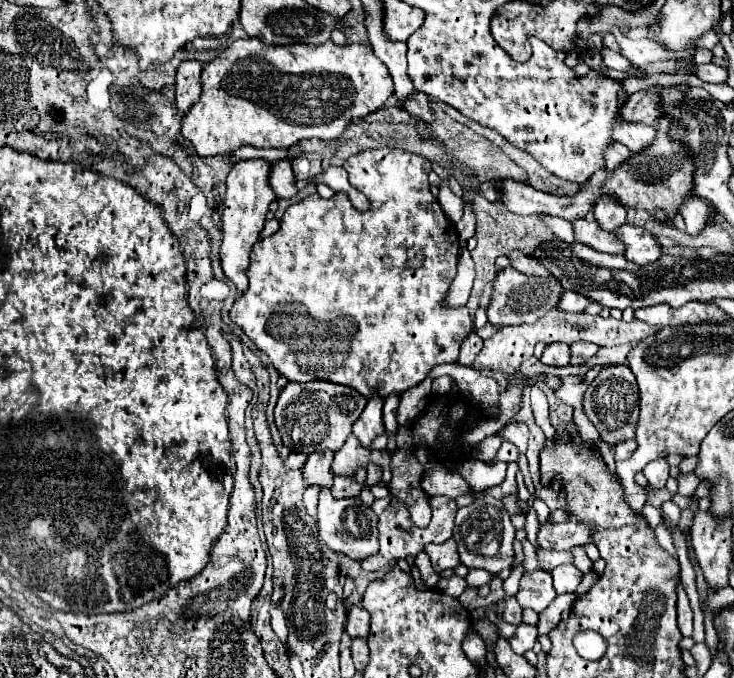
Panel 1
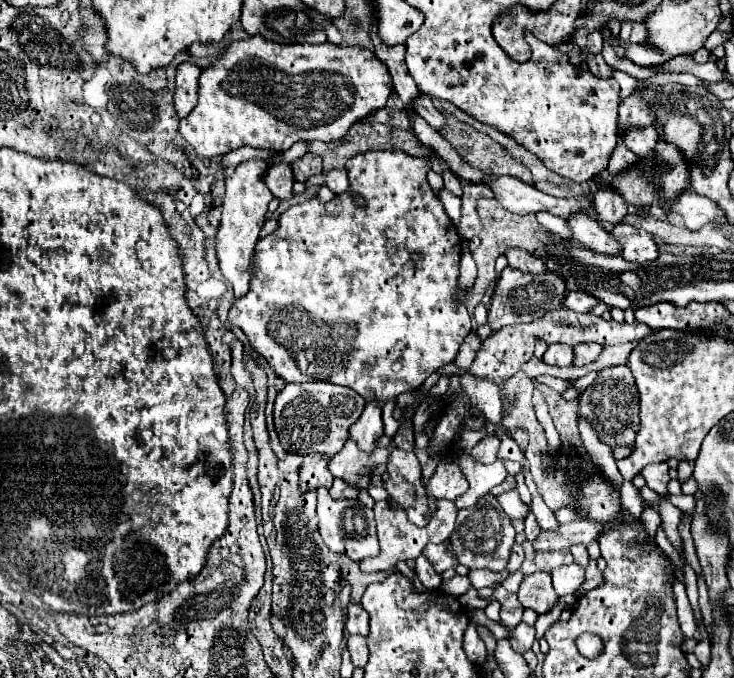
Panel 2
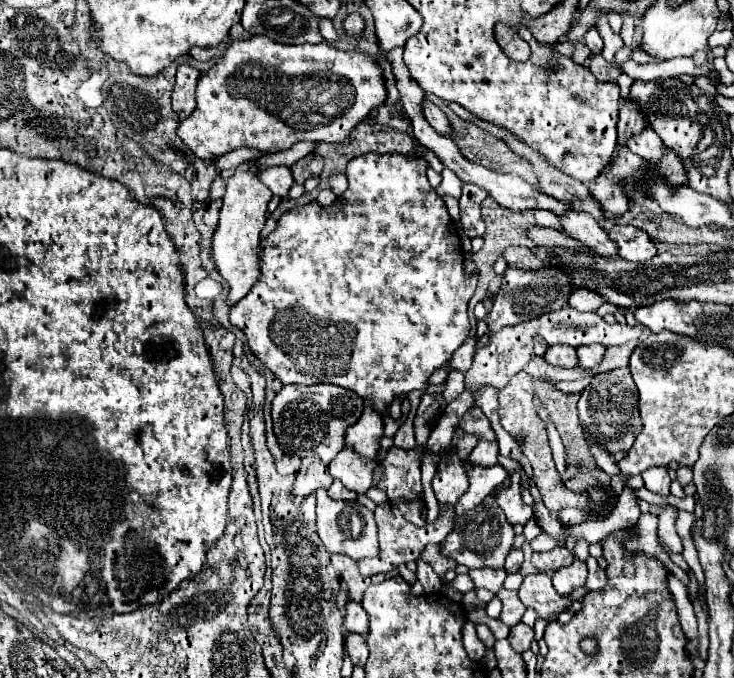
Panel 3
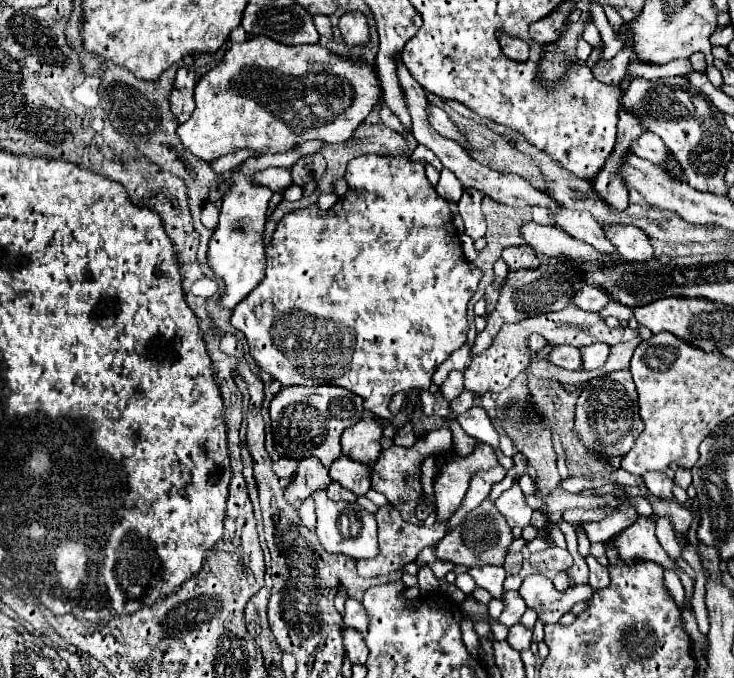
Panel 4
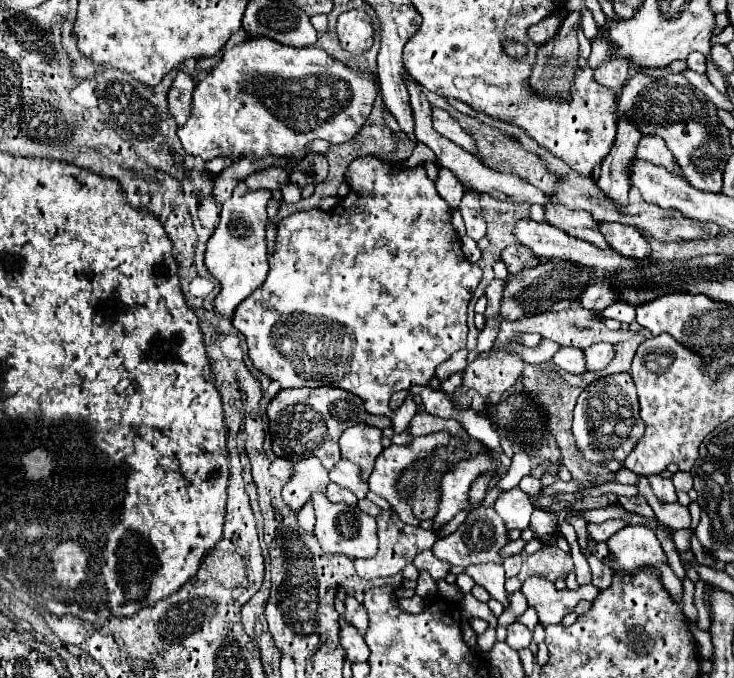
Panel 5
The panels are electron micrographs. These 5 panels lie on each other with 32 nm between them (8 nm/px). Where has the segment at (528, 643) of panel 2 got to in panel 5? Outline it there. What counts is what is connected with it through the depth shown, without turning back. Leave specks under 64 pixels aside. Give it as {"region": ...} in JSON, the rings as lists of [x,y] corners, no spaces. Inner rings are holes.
{"region":[[[514,622],[514,624],[510,624],[510,626],[508,626],[508,636],[506,636],[506,642],[508,642],[508,646],[512,646],[514,650],[528,648],[530,640],[532,640],[532,632],[530,632],[524,624]]]}

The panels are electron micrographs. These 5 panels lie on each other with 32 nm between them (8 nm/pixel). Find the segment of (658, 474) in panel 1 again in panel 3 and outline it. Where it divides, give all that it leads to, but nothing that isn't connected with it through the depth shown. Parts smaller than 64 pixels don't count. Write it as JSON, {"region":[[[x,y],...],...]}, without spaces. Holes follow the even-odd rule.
{"region":[[[652,466],[648,470],[642,472],[642,478],[646,482],[646,488],[660,494],[660,496],[668,496],[670,494],[670,476],[668,476],[668,468],[666,466]]]}

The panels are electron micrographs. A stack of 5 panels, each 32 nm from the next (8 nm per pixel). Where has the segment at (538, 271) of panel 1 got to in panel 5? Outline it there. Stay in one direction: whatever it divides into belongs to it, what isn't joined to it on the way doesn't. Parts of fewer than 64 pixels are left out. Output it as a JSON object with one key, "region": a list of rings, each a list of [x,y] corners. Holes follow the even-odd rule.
{"region":[[[508,246],[502,250],[502,262],[508,266],[510,274],[516,274],[524,268],[534,268],[540,264],[540,260],[534,256],[534,252],[530,248],[524,246]]]}

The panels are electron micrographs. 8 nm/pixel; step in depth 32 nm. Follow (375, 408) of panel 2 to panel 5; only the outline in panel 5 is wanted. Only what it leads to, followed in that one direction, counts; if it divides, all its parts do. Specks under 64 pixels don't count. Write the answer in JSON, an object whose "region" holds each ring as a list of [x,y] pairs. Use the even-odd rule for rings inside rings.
{"region":[[[356,424],[348,430],[344,430],[340,438],[340,450],[342,458],[360,464],[362,466],[362,478],[366,480],[372,472],[372,464],[376,456],[382,452],[382,430],[370,424]]]}

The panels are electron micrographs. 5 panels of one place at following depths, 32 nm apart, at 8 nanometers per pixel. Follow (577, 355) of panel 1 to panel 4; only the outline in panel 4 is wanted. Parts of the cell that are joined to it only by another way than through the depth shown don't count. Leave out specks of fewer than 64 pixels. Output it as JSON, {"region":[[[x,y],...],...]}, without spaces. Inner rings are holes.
{"region":[[[592,344],[588,348],[580,348],[580,354],[582,354],[582,368],[584,370],[596,370],[600,368],[606,358],[608,358],[608,346],[606,344]]]}

